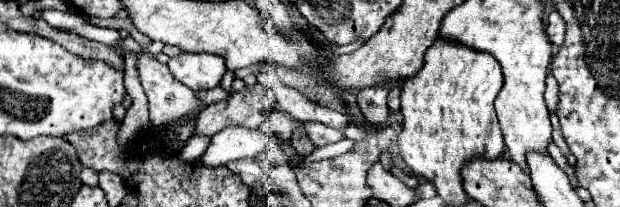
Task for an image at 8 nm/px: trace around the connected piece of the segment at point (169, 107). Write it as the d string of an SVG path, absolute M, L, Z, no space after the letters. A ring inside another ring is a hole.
M139 53L137 55L137 69L139 69L139 79L141 85L145 89L145 95L149 99L149 113L151 113L151 123L155 127L161 125L173 125L183 117L191 117L197 115L205 105L195 97L195 91L191 91L187 85L183 85L181 81L177 81L171 73L167 65L161 65L155 57L147 55L147 53Z

